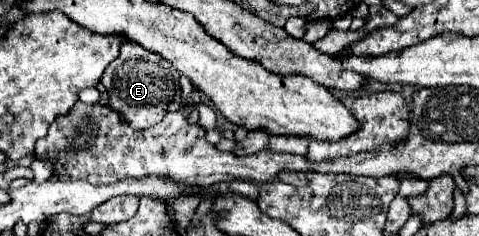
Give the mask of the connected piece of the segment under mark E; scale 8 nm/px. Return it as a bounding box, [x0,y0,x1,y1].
[100,41,180,129]

